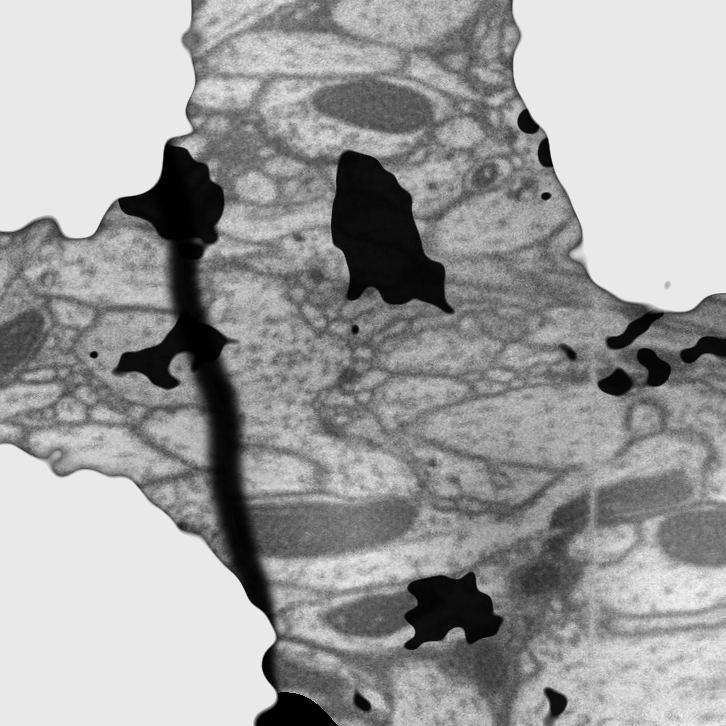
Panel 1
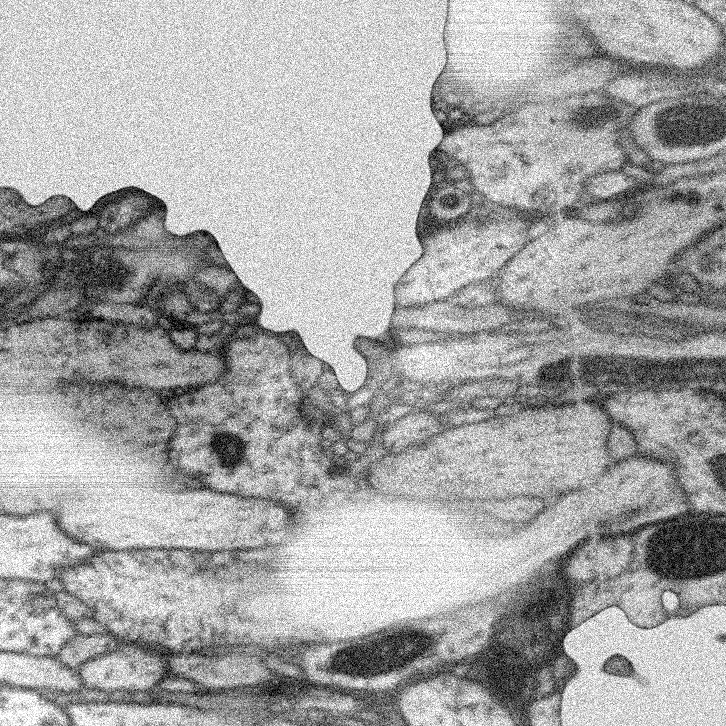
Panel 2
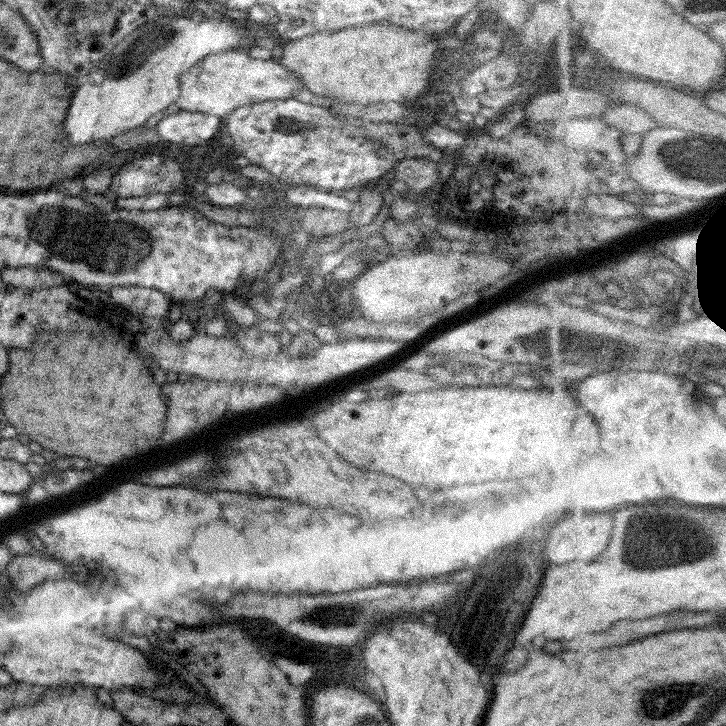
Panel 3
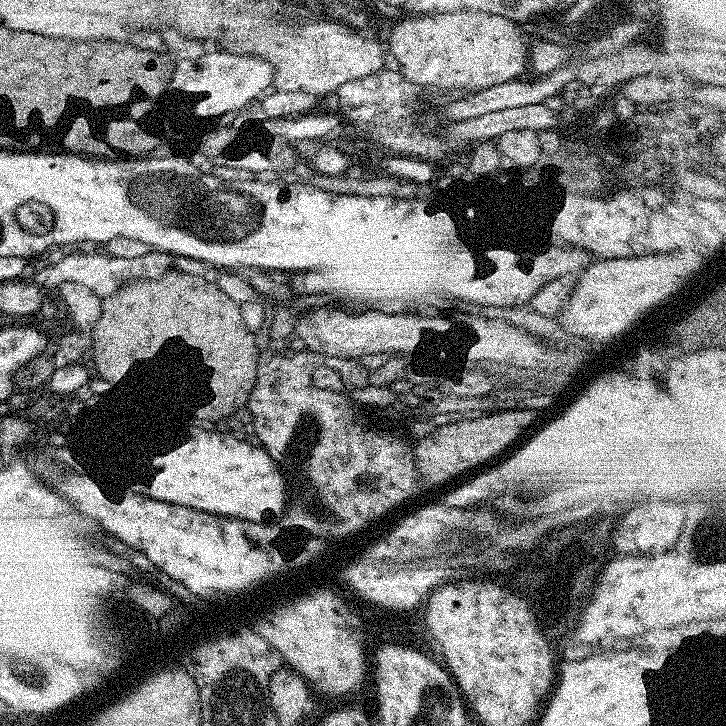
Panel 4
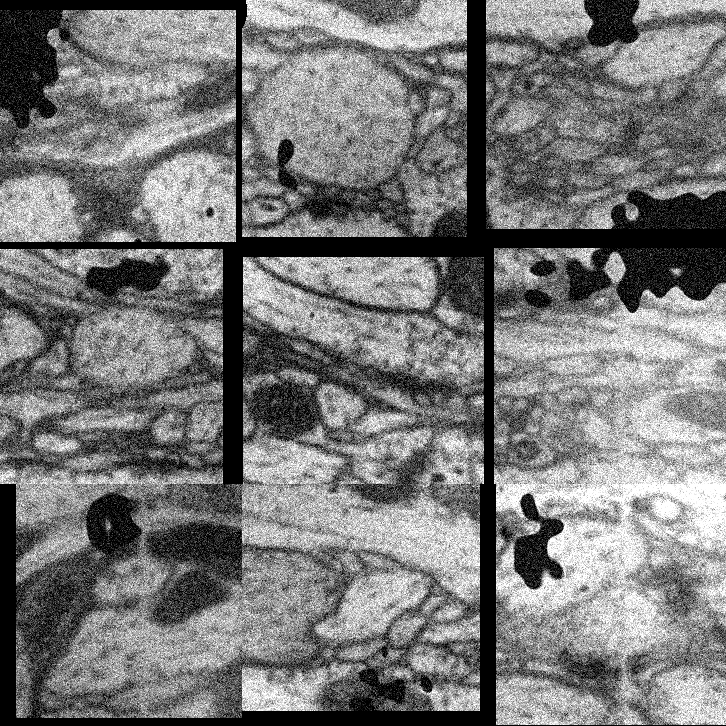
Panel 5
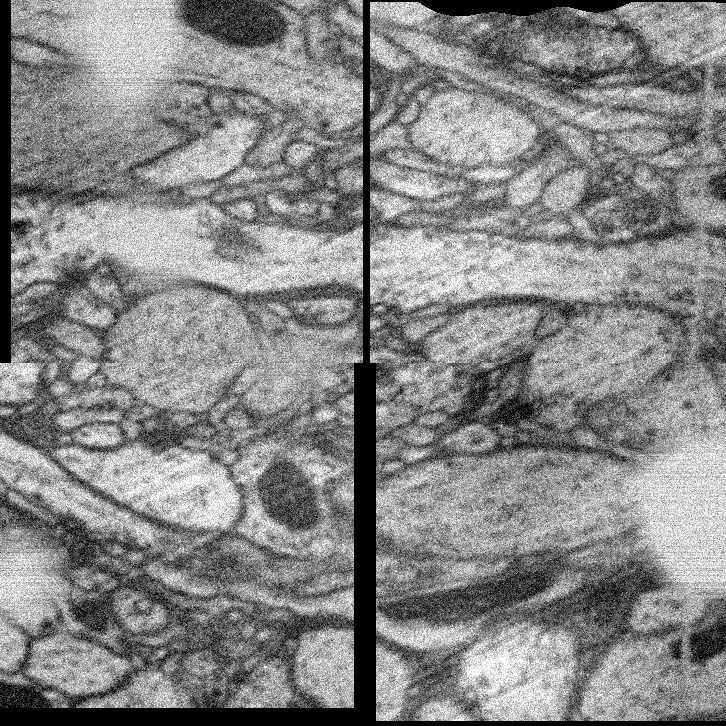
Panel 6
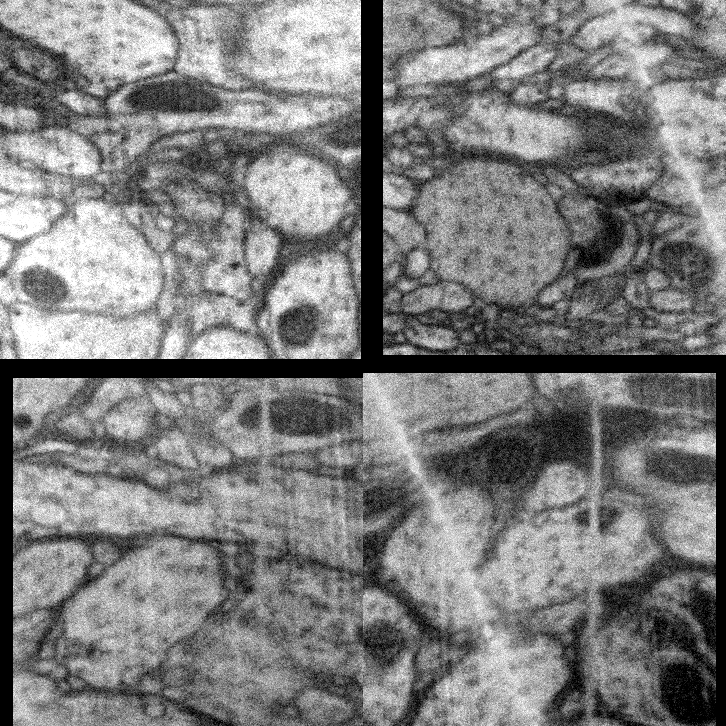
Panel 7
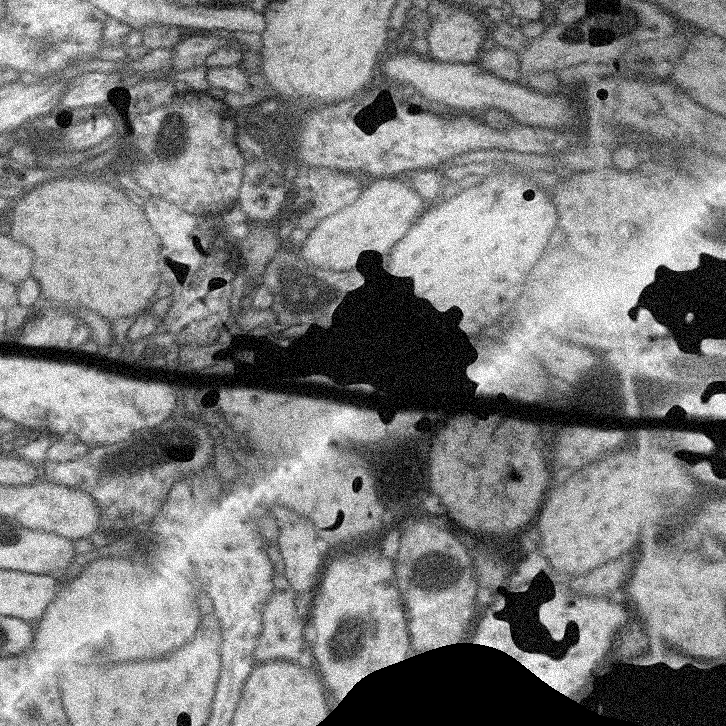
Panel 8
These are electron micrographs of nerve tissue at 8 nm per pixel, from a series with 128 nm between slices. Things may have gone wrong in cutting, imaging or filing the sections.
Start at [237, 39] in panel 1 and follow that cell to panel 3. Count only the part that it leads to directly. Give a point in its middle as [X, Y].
[221, 83]

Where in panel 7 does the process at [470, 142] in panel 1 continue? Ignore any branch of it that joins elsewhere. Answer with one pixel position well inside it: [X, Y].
[132, 420]

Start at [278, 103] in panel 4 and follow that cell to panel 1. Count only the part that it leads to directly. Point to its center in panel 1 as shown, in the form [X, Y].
[218, 93]

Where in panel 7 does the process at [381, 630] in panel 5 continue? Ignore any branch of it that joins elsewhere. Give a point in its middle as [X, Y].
[462, 62]

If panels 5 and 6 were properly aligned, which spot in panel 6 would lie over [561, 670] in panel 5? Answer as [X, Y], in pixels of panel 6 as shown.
[631, 446]

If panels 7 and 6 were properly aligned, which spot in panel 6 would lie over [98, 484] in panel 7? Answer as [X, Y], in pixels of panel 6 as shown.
[534, 251]

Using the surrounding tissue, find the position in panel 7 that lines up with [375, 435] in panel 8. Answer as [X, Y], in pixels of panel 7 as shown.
[346, 124]

